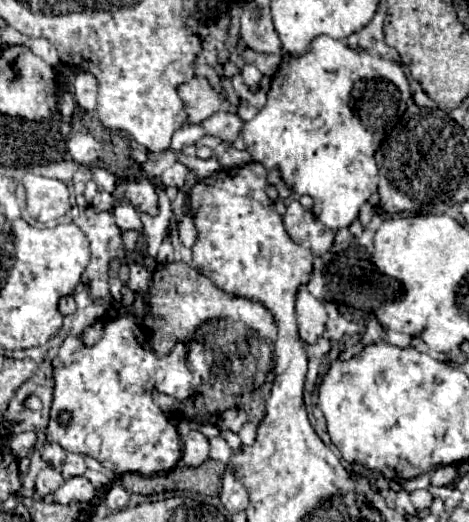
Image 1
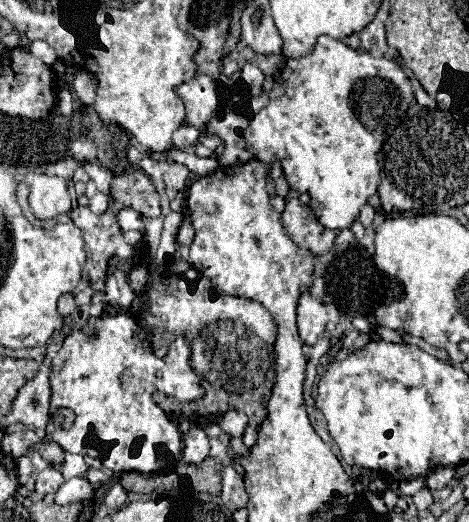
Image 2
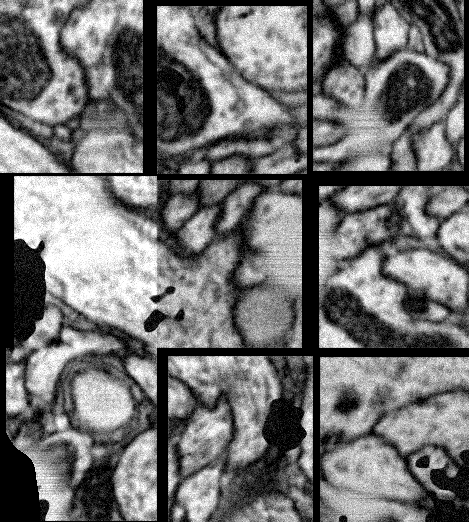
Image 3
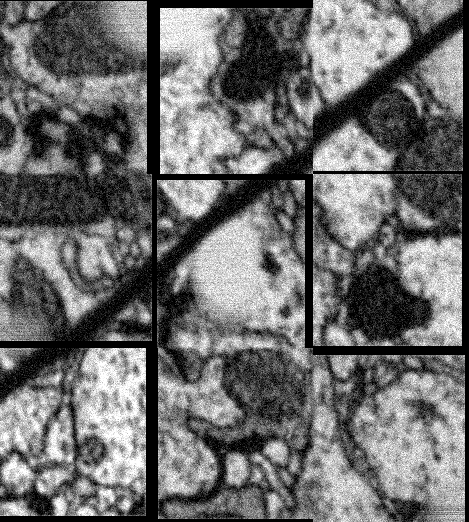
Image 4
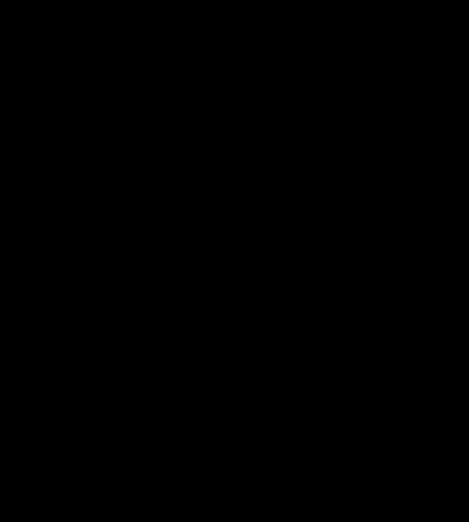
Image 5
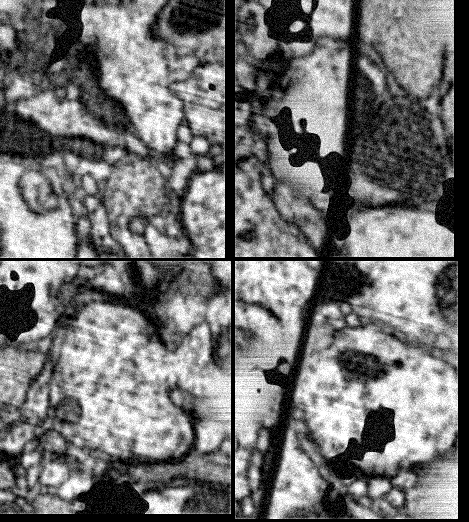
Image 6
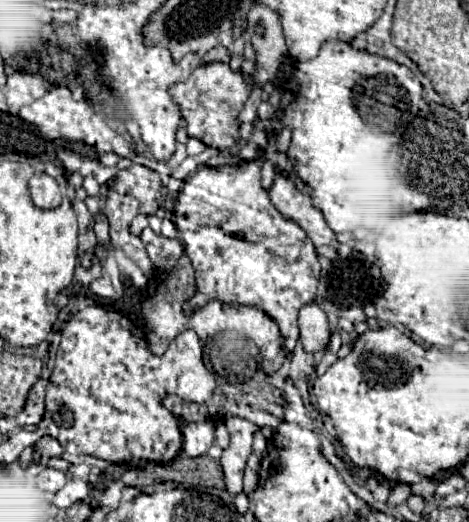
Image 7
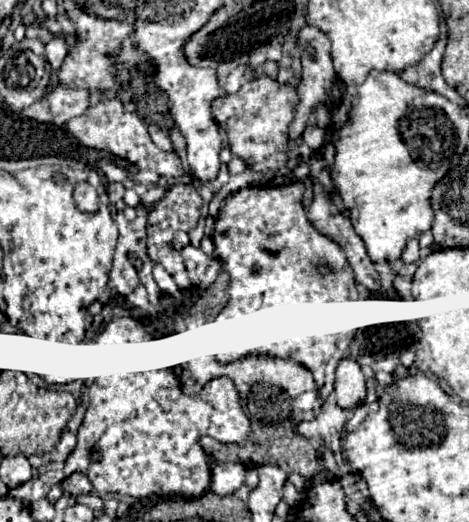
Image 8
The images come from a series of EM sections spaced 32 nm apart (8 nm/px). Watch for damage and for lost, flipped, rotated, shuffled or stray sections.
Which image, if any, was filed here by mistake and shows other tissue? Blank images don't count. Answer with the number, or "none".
3

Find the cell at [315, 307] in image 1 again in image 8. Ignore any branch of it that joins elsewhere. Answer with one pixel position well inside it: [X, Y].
[350, 383]

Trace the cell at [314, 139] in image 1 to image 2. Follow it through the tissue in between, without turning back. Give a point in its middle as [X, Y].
[329, 113]

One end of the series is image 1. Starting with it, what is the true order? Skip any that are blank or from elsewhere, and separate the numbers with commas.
1, 2, 4, 6, 7, 8

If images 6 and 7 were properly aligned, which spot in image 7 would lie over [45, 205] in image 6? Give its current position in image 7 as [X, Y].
[50, 208]

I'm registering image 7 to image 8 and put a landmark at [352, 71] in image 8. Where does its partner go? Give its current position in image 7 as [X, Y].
[304, 47]

